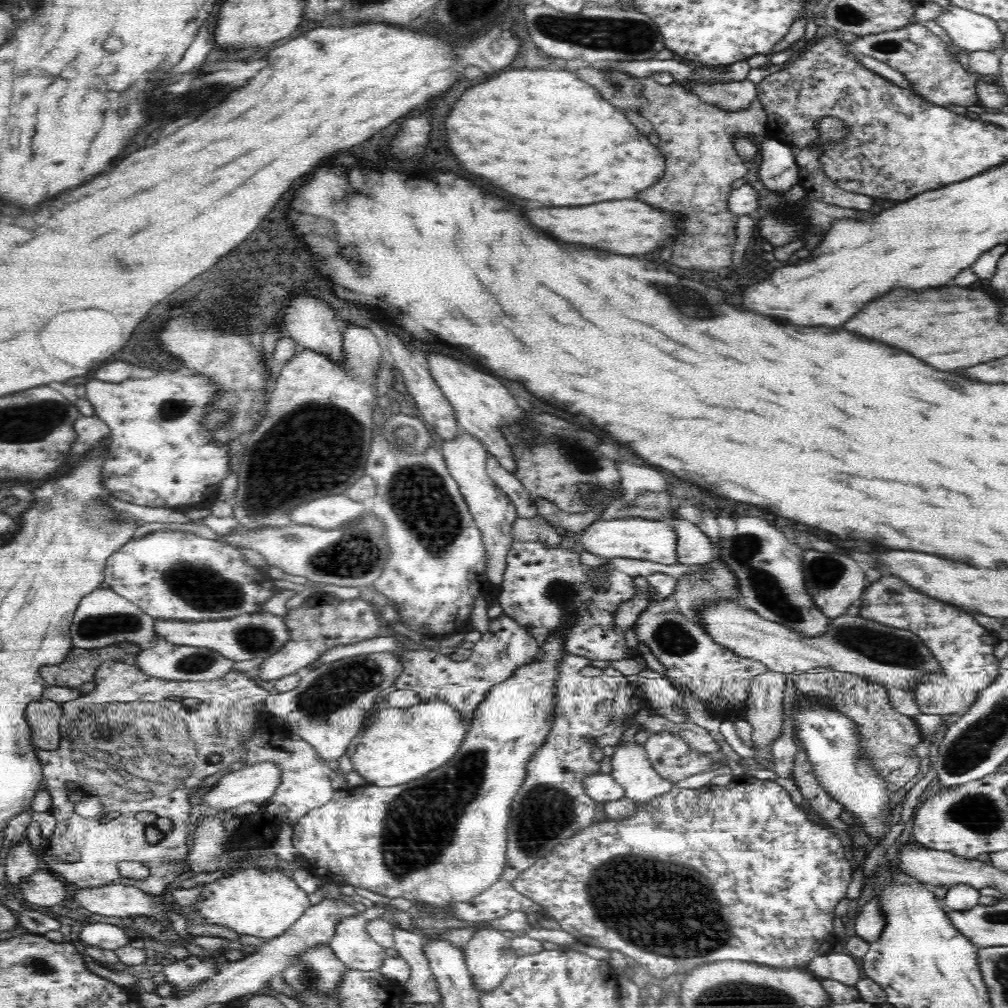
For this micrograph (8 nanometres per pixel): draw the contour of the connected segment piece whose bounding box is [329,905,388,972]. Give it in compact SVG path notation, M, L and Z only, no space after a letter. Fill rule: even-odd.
M372 906L363 913L340 920L329 942L334 955L356 970L366 972L379 970L386 960L387 949L379 946L366 931L369 920L382 917L382 907Z

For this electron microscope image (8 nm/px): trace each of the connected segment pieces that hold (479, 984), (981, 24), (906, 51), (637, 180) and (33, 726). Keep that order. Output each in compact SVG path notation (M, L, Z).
M489 926L480 927L464 944L462 951L472 982L482 992L498 988L511 971L519 955L510 947L510 939Z
M952 4L943 9L943 13L934 20L945 29L954 46L972 52L1001 53L1007 49L1004 34L994 19Z
M912 23L896 30L858 37L851 42L850 48L856 53L880 60L897 70L908 79L912 85L912 92L932 105L969 107L979 104L976 86L983 77L965 70L958 60L950 57L948 53L950 47L922 23Z
M506 70L492 76L484 84L478 84L464 92L464 96L456 102L450 116L446 118L446 132L448 132L448 146L450 150L454 150L454 156L464 170L468 170L470 174L488 178L492 184L496 184L498 188L506 188L510 194L516 194L526 200L542 202L544 206L586 206L586 204L596 204L596 202L606 202L606 200L634 198L638 192L656 184L664 176L664 170L666 170L666 157L654 144L650 144L646 136L638 132L638 128L630 124L624 112L614 108L610 102L606 102L600 96L596 88L590 88L574 72L568 72L568 70Z
M41 698L25 706L25 717L29 724L33 744L42 750L54 750L61 741L59 724L61 704Z

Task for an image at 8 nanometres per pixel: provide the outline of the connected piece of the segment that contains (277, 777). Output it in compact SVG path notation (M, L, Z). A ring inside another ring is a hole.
M264 761L225 774L201 800L214 810L230 810L244 802L263 803L272 798L282 780L282 767Z

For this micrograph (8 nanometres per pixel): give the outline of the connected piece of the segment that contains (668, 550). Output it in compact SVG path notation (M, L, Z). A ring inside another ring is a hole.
M626 517L611 520L600 519L586 530L576 533L576 543L596 556L604 558L634 558L650 560L664 565L678 563L676 531L670 523L642 517Z

